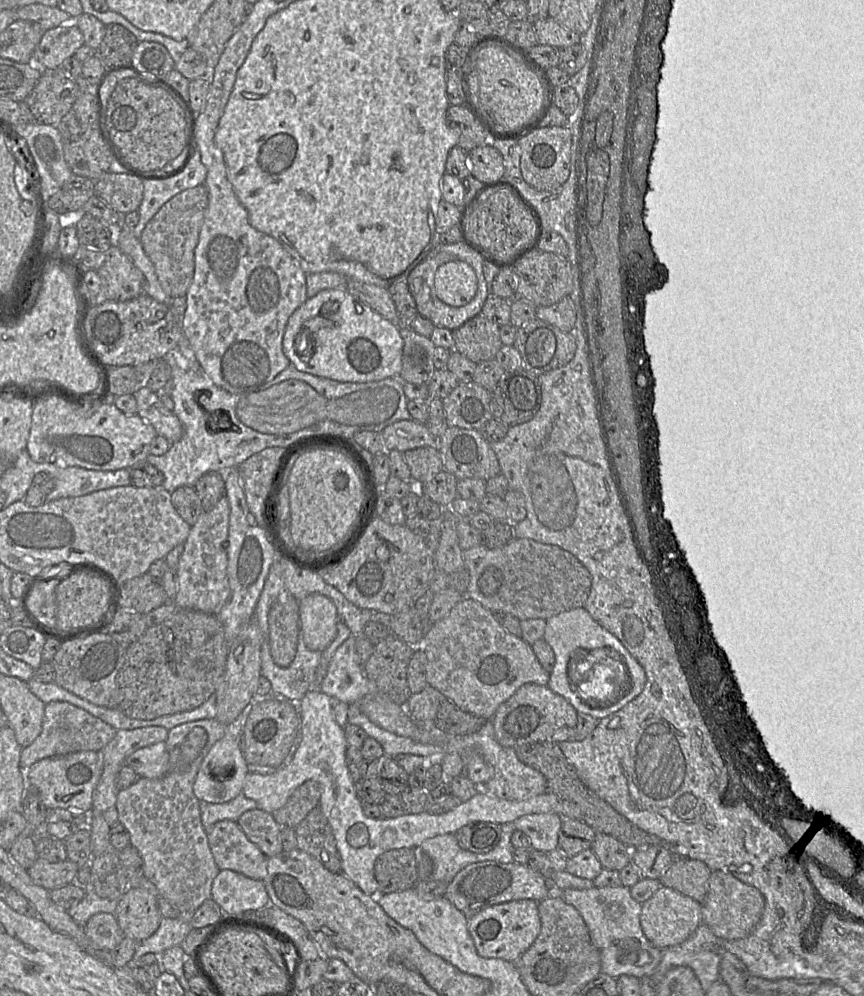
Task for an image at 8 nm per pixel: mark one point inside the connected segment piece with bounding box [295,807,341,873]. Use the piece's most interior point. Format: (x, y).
(314, 835)

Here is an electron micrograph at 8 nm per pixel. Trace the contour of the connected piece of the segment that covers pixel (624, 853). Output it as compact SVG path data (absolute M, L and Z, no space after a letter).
M597 833L591 849L606 870L620 871L631 862L632 849L607 834Z

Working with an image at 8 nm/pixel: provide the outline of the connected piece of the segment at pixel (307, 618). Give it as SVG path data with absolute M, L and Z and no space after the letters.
M312 593L299 600L299 630L306 647L323 652L337 634L338 614L326 596Z

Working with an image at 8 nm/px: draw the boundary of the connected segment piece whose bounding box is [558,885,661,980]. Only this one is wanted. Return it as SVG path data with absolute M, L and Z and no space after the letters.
M596 886L590 889L558 891L562 899L575 907L586 923L593 944L599 951L601 972L617 979L621 975L637 979L651 977L661 960L661 950L651 944L641 927L642 904L634 900L630 888Z

